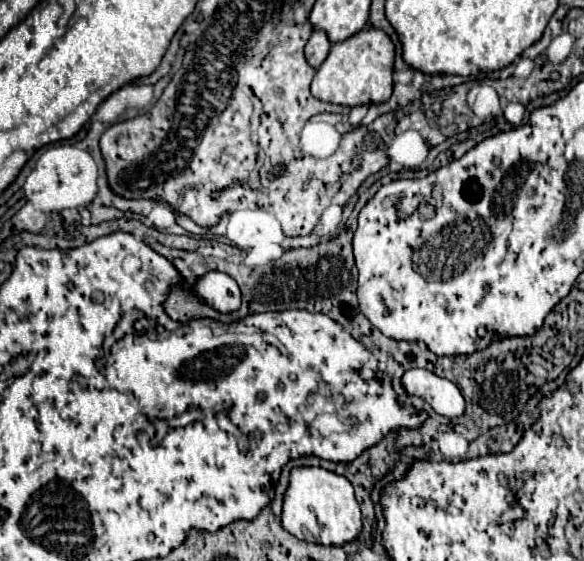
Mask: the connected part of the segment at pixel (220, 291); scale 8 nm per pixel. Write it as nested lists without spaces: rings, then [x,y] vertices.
[[[207,272],[195,284],[195,292],[199,294],[199,298],[203,302],[211,304],[213,308],[217,308],[221,312],[229,312],[229,310],[239,308],[239,286],[231,276],[227,276],[223,272]]]

